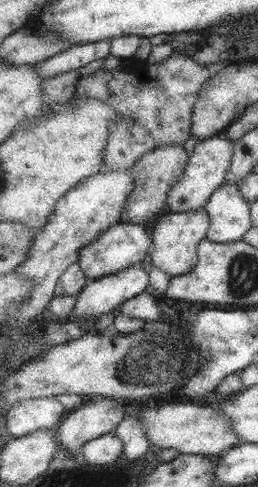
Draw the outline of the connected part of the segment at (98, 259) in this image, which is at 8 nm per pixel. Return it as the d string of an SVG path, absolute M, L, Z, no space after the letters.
M120 222L103 231L97 240L84 246L80 252L80 266L91 280L120 273L130 267L141 264L153 247L153 237L146 233L146 228L137 223Z

